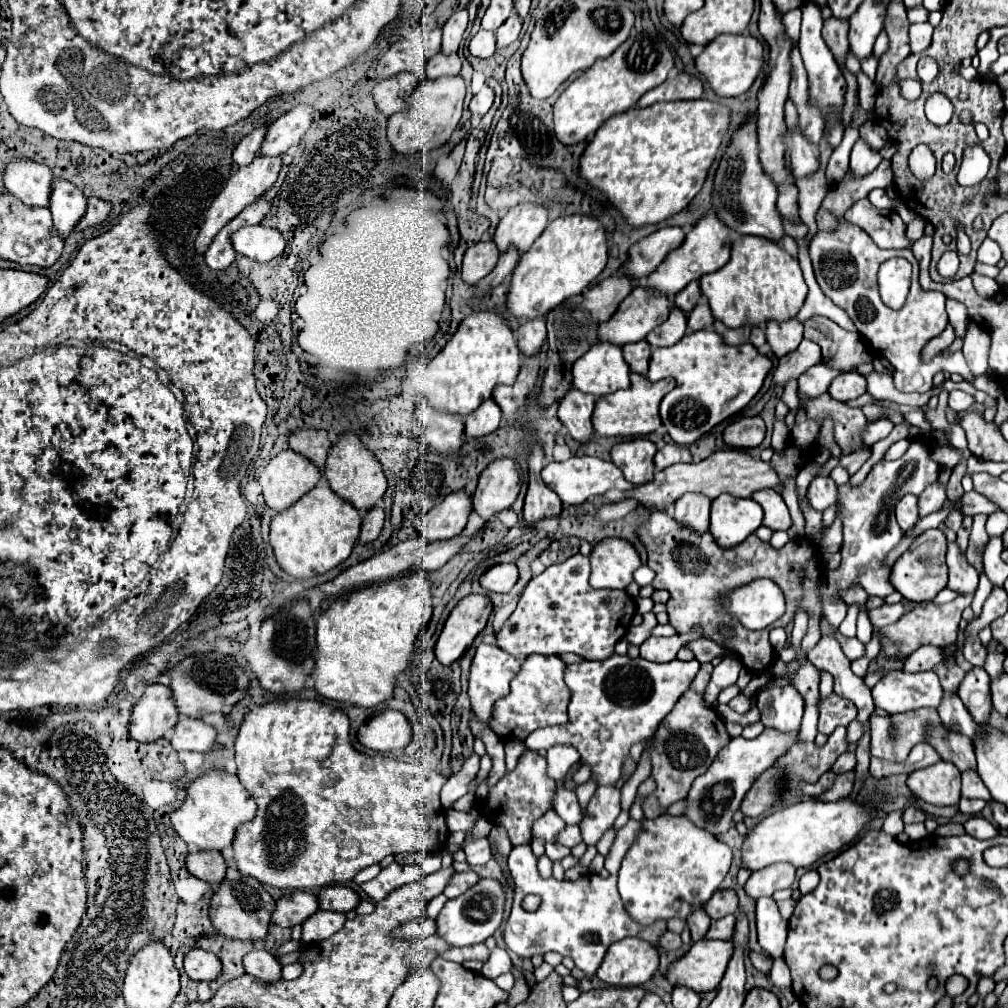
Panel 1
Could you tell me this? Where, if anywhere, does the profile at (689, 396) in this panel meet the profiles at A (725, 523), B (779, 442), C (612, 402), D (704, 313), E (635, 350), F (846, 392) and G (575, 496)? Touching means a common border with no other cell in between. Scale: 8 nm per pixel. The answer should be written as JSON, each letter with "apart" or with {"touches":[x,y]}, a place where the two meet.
{"A":"apart","B":"apart","C":{"touches":[664,394]},"D":{"touches":[701,329]},"E":{"touches":[649,361]},"F":"apart","G":"apart"}

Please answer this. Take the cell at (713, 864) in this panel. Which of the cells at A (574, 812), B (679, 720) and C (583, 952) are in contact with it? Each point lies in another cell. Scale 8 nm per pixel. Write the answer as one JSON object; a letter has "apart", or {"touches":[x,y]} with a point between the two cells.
{"A":"apart","B":{"touches":[655,817]},"C":{"touches":[619,893]}}

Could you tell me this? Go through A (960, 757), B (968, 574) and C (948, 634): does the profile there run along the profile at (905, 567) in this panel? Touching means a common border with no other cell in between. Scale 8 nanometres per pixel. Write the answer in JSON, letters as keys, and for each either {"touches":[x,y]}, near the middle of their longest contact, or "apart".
{"A":"apart","B":{"touches":[946,564]},"C":{"touches":[923,601]}}

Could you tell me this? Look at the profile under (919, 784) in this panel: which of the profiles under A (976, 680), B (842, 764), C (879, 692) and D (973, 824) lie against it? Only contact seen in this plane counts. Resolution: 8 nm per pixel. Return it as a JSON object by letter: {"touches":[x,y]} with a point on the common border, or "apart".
{"A":"apart","B":"apart","C":"apart","D":"apart"}

